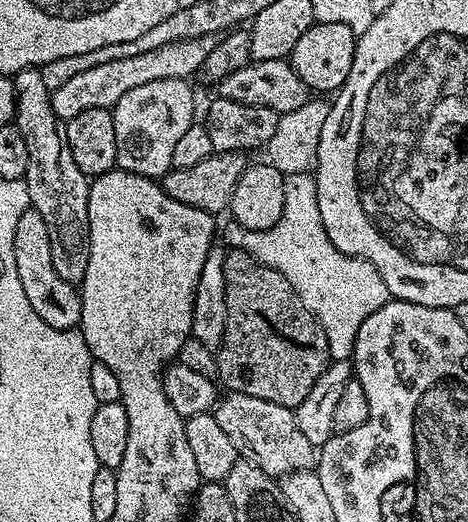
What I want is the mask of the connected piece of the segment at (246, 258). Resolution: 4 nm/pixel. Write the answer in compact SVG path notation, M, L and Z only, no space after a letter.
M239 249L229 250L224 257L224 272L226 273L226 333L216 351L216 374L219 382L221 384L224 382L228 391L246 393L250 397L262 397L262 401L274 401L274 405L295 409L302 401L306 401L306 393L310 393L310 389L314 389L314 381L318 381L318 377L322 377L322 373L328 368L330 362L328 342L322 325L314 317L314 313L310 309L306 309L302 297L298 297L298 293L292 288L290 281L286 281L286 277L282 277L282 273L270 269L264 263L259 263L253 255L248 255Z

